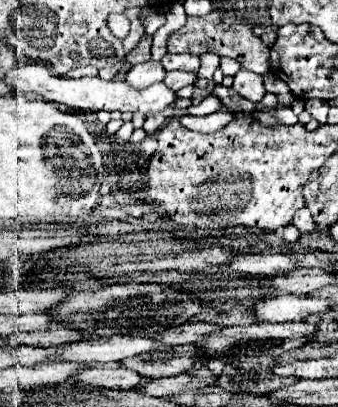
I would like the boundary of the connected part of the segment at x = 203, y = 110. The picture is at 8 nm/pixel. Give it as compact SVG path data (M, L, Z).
M210 95L210 97L206 97L200 105L196 105L190 113L194 113L194 115L206 115L206 113L214 113L214 111L218 111L222 107L222 103L220 103L220 99L218 97L214 97L214 95Z

